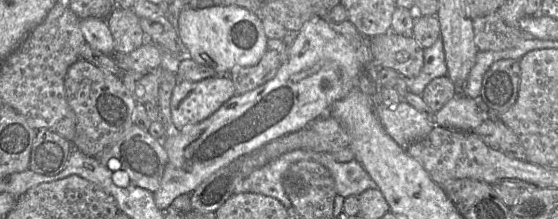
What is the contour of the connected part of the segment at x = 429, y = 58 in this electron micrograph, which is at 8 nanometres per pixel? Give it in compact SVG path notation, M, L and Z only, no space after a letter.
M439 36L429 48L424 49L423 67L417 77L405 78L405 83L411 93L422 95L425 87L435 78L447 76L443 40Z

